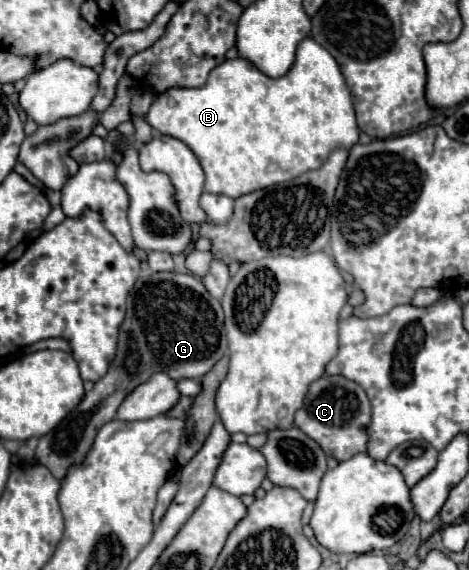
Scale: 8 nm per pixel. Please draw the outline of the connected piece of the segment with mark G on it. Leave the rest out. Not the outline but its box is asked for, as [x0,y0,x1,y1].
[36,273,226,479]

